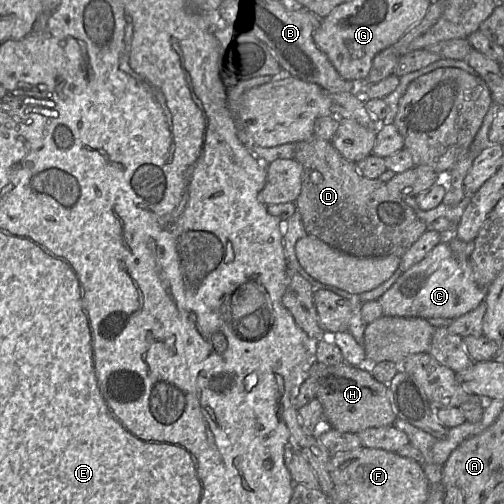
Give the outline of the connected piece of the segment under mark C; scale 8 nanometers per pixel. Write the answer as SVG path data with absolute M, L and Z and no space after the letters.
M441 240L421 261L403 272L378 301L385 316L454 320L478 307L486 290L474 279L470 257L457 258L448 242Z

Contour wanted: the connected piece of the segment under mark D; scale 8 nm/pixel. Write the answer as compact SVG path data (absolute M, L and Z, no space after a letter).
M312 136L310 139L292 144L294 157L302 166L302 185L296 200L307 235L314 236L330 247L355 257L401 257L409 247L427 230L427 225L400 198L392 196L386 184L378 179L364 177L356 163L345 159L331 141Z

